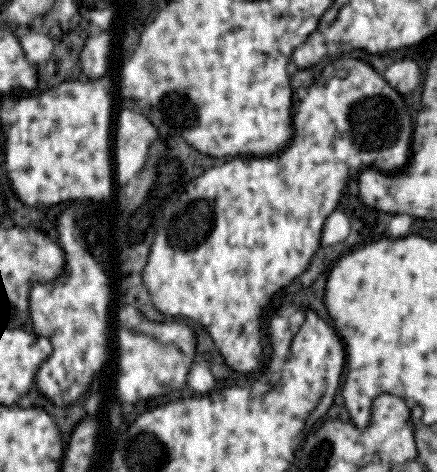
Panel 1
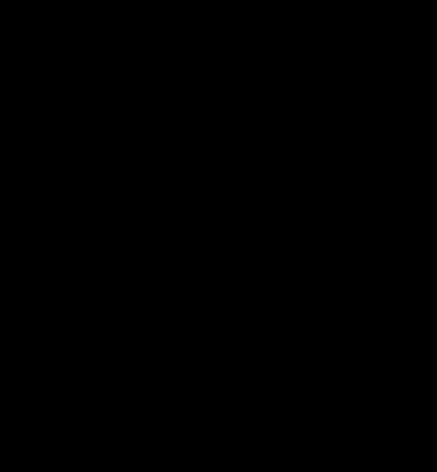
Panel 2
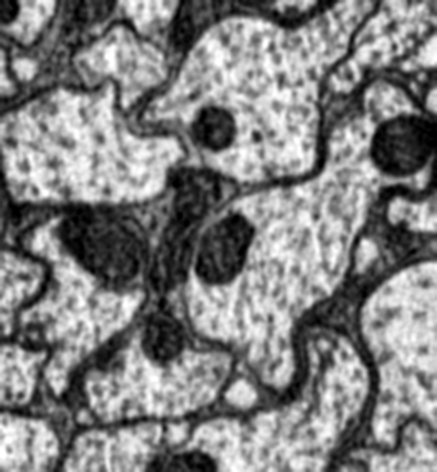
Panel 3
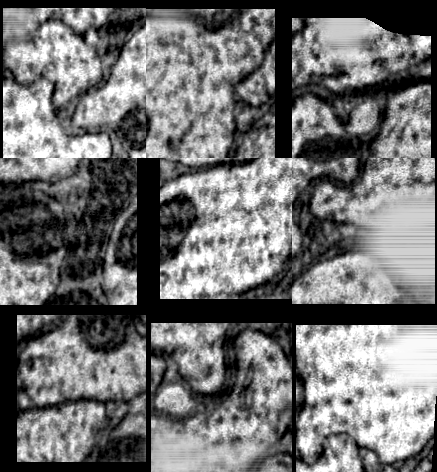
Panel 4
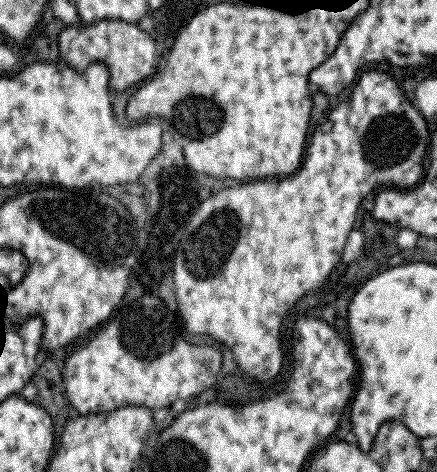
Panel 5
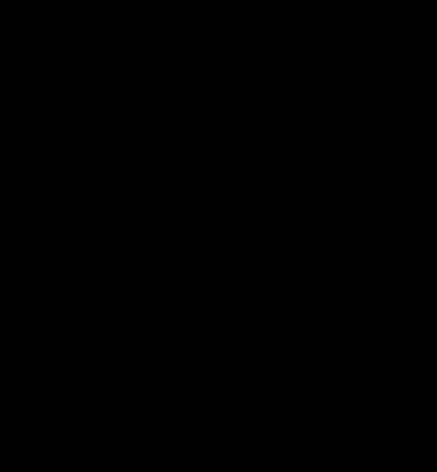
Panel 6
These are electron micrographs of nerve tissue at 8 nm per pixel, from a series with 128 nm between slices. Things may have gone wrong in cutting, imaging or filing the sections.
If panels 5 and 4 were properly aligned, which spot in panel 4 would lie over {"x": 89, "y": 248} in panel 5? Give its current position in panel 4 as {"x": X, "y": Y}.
{"x": 18, "y": 233}

